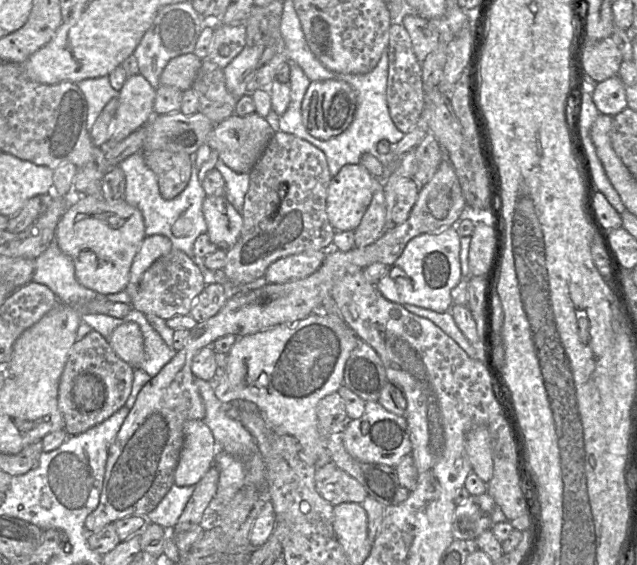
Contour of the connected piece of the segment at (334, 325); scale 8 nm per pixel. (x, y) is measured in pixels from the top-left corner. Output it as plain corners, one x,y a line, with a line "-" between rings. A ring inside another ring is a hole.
315,312
303,319
238,337
227,353
225,375
214,380
215,395
223,403
244,400
255,403
277,433
288,434
298,440
301,445
301,458
316,469
320,468
332,460
318,431
317,405
321,399
339,390
343,384
345,364
359,342
363,341
343,321
339,313
323,312

